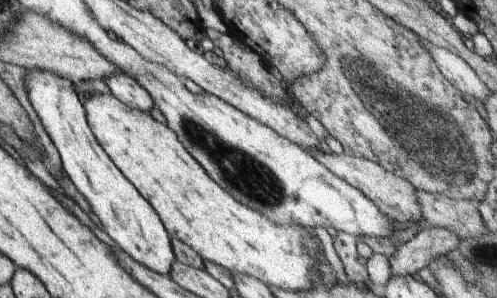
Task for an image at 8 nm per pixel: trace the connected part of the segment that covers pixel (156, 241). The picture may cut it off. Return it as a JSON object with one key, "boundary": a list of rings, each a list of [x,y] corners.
{"boundary":[[[26,70],[28,99],[61,157],[63,171],[88,201],[98,225],[124,253],[163,276],[169,275],[175,259],[171,238],[154,206],[130,183],[102,149],[87,122],[87,113],[73,84],[52,70]]]}

